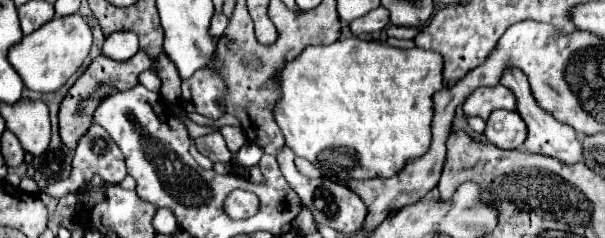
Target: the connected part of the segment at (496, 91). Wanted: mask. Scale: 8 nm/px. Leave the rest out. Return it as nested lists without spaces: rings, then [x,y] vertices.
[[[497,84],[491,88],[475,90],[463,104],[463,110],[465,110],[465,116],[481,116],[483,120],[487,120],[493,110],[497,108],[515,110],[515,106],[517,106],[515,94],[509,88]]]

